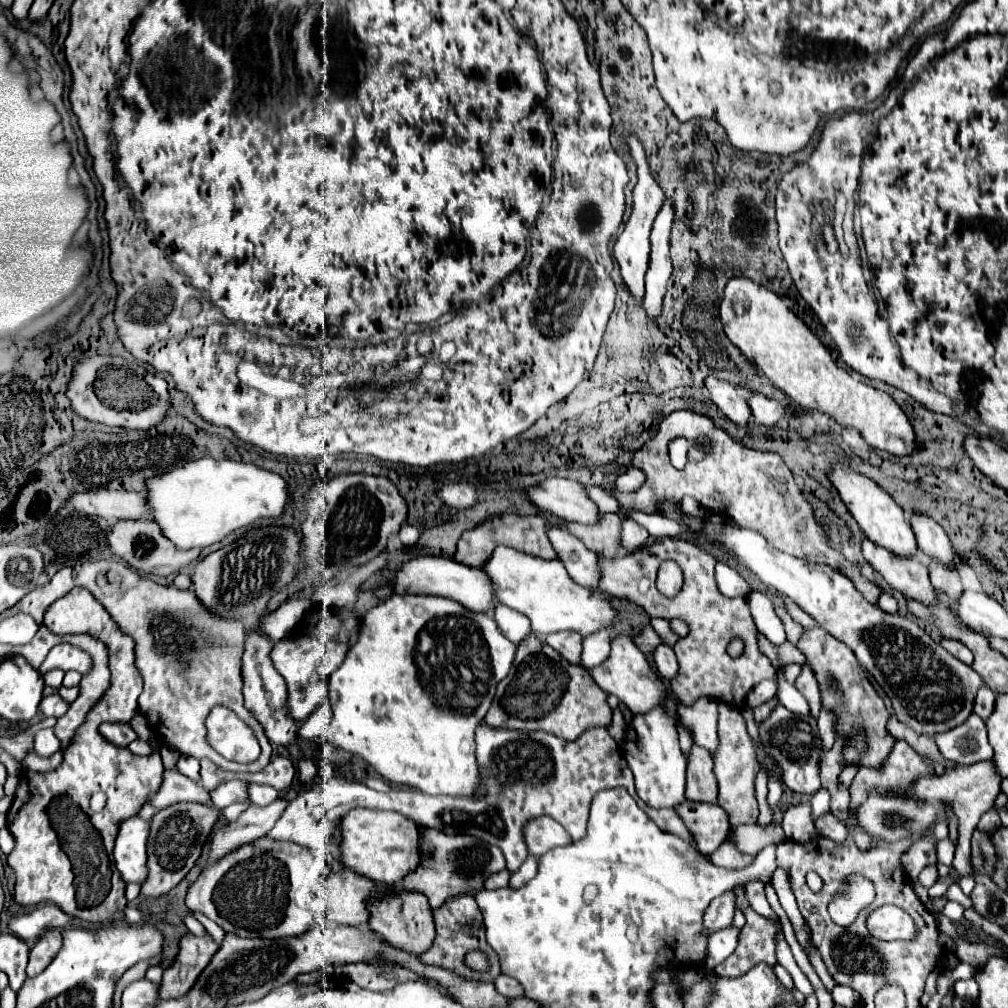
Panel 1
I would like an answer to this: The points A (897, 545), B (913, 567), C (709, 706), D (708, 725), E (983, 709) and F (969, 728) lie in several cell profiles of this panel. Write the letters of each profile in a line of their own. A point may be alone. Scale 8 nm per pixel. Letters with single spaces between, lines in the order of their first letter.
A
B
C D
E
F

